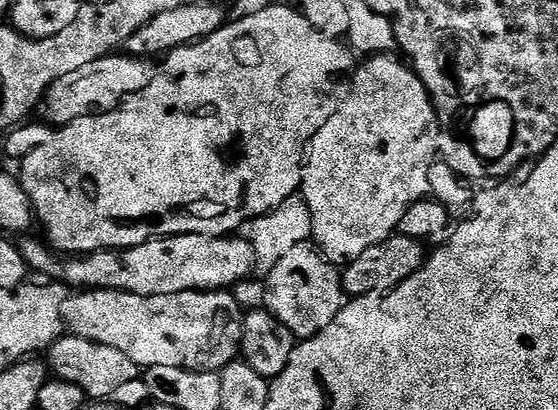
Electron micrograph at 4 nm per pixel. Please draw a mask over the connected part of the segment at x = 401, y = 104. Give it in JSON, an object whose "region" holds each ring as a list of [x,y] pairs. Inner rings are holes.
{"region":[[[379,53],[358,68],[359,88],[355,91],[355,103],[349,104],[344,111],[336,110],[335,116],[322,129],[322,134],[331,135],[331,139],[316,138],[305,159],[301,195],[312,213],[314,242],[332,261],[356,259],[367,249],[373,249],[373,245],[391,238],[399,231],[399,223],[407,210],[432,194],[435,154],[439,147],[441,151],[439,112],[431,102],[426,85],[402,58],[395,57],[391,53]]]}

